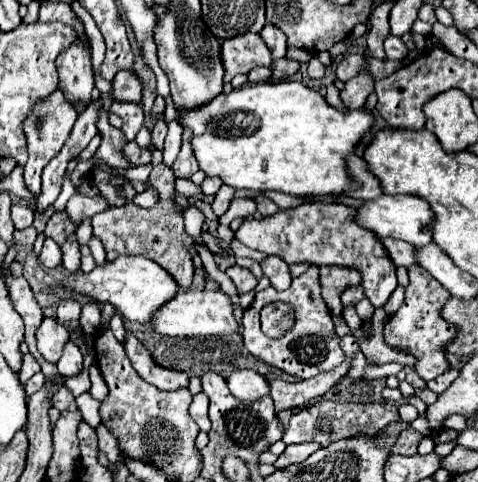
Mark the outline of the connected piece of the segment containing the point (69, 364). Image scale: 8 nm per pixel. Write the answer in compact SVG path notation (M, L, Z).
M68 340L68 342L64 344L62 356L60 356L56 368L58 368L58 372L60 372L64 378L74 376L74 374L78 374L78 372L82 370L82 352L80 352L80 348L74 344L74 340Z

